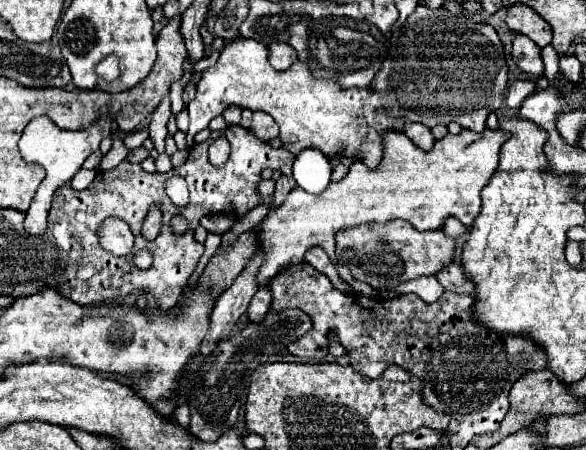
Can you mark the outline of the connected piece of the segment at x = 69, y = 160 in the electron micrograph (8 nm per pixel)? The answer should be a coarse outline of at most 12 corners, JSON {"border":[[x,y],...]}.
{"border":[[49,117],[29,121],[19,141],[25,163],[45,169],[25,231],[41,235],[53,193],[111,135],[103,117],[83,131]]}

